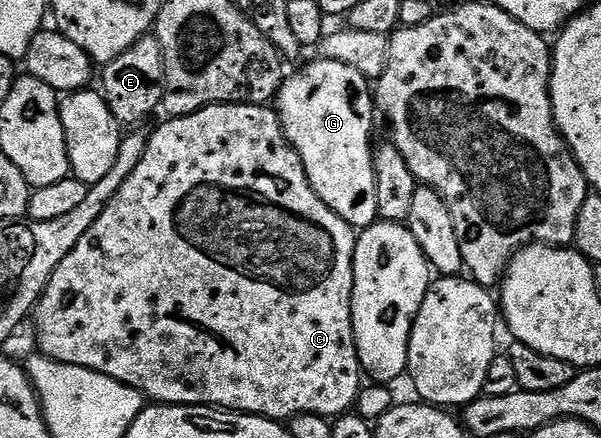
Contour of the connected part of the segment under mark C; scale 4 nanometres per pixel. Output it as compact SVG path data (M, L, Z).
M216 103L210 107L204 107L194 115L178 115L164 120L162 127L157 127L149 135L149 144L143 153L143 161L135 165L135 173L123 181L123 189L111 197L107 209L99 213L99 221L83 233L79 245L63 257L63 261L55 269L55 273L49 279L37 301L35 308L35 319L37 315L37 347L36 350L48 359L54 359L67 365L79 365L83 369L91 369L95 373L103 373L107 377L115 377L115 381L123 381L123 385L135 388L145 396L146 400L157 405L200 405L202 407L216 407L227 411L236 411L246 415L261 415L265 419L276 419L278 421L292 421L296 415L324 415L326 417L340 417L354 410L357 399L360 397L363 388L363 372L361 362L357 356L357 346L353 336L353 254L357 244L357 235L354 228L350 227L347 221L343 221L330 209L327 204L315 193L315 189L309 184L309 178L305 172L303 161L297 150L289 144L285 131L281 128L281 118L277 116L276 110L265 105L254 105L251 103Z

